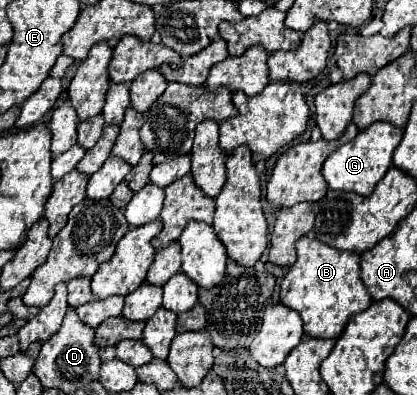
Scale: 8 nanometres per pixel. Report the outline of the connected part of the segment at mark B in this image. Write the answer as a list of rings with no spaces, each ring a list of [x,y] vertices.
[[[307,235],[297,239],[297,261],[289,267],[281,283],[281,303],[295,309],[303,319],[303,329],[311,337],[337,339],[351,315],[365,311],[373,299],[359,277],[359,255],[335,251]]]

